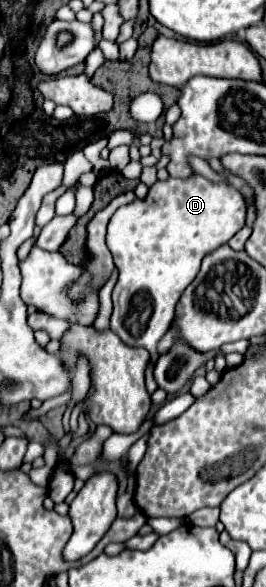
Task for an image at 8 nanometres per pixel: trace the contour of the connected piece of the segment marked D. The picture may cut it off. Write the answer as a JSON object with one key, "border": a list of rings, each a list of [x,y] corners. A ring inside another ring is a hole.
{"border":[[[200,175],[190,179],[156,181],[144,199],[136,199],[130,205],[120,207],[110,223],[106,243],[114,255],[114,265],[118,267],[118,283],[112,291],[114,311],[110,317],[110,329],[130,347],[144,347],[150,351],[152,361],[158,359],[156,345],[166,335],[170,323],[174,321],[174,309],[182,291],[194,281],[200,271],[200,261],[210,251],[218,249],[232,235],[244,227],[246,203],[244,197],[232,185],[216,185]]]}

